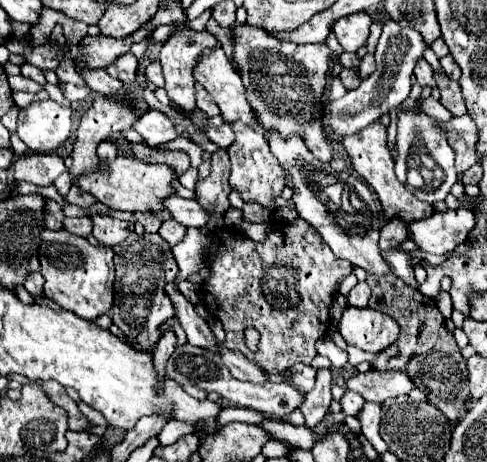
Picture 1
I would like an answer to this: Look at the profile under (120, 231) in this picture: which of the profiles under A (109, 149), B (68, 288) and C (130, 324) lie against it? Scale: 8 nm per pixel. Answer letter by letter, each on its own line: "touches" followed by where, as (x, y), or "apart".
A: apart
B: touches (105, 245)
C: touches (123, 240)

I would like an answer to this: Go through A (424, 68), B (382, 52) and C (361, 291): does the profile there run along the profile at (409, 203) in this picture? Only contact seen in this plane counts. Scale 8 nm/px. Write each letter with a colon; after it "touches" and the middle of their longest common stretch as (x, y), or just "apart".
A: apart
B: touches (361, 129)
C: apart

